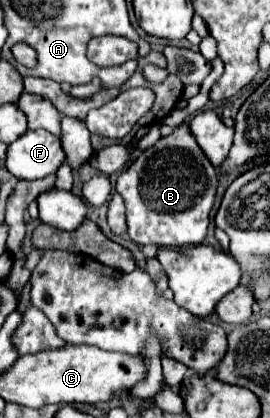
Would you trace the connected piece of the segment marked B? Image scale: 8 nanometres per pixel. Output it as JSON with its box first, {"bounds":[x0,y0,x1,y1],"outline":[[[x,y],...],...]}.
{"bounds":[116,123,218,245],"outline":[[[182,123],[168,137],[158,139],[154,147],[142,151],[140,157],[136,157],[118,177],[116,191],[126,203],[126,225],[130,239],[138,245],[200,245],[208,231],[216,185],[218,171],[206,159],[188,123]]]}

